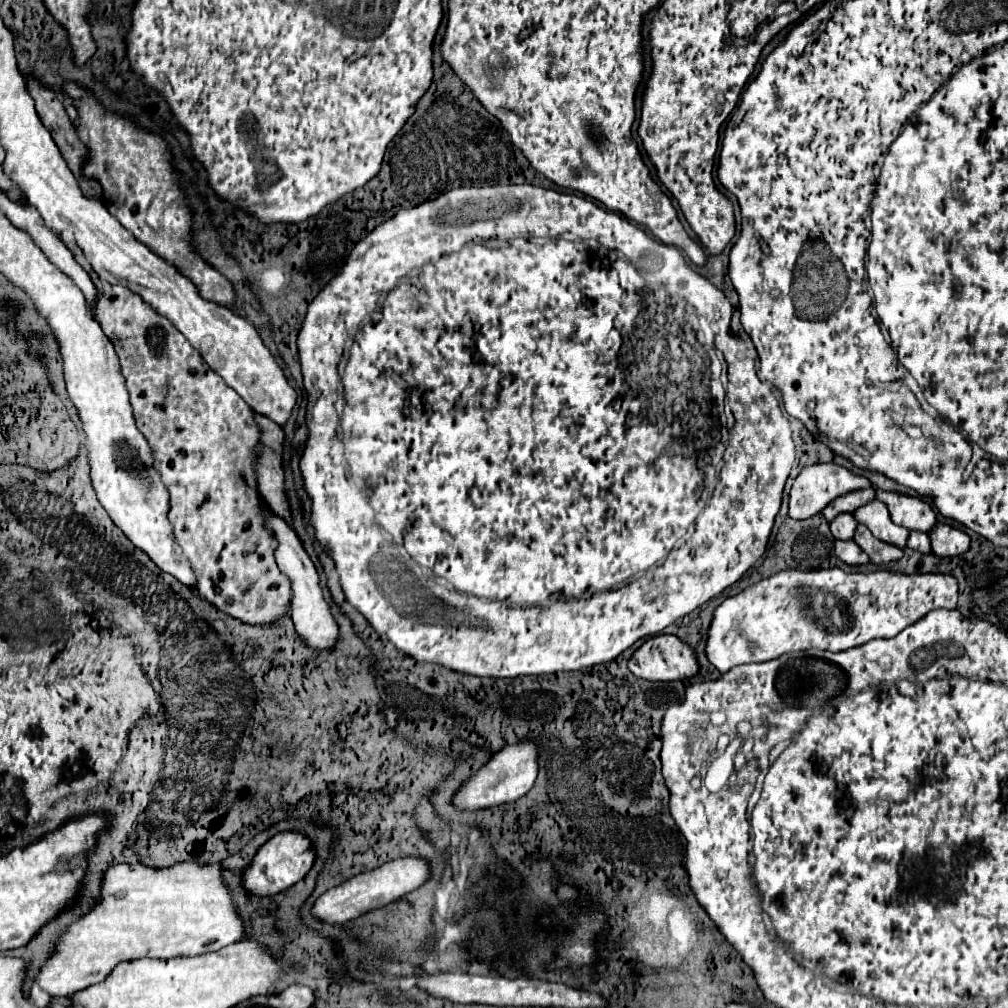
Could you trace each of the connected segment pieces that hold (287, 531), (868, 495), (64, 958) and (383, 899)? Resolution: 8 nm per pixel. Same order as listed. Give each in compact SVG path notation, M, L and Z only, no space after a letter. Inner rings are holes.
M259 504L259 510L265 518L263 526L265 530L271 532L273 540L277 542L277 548L275 548L275 560L277 560L277 566L279 570L291 580L291 590L293 590L293 598L291 598L291 618L295 622L295 630L299 630L299 634L303 636L305 644L313 646L313 648L319 648L319 650L329 650L335 640L337 640L337 624L335 620L331 618L329 614L329 606L323 598L323 592L319 588L319 576L317 576L317 570L311 562L311 558L305 554L297 534L287 526L287 522L283 518L279 518L267 504Z
M873 488L853 490L853 492L847 492L847 494L835 498L833 502L829 502L827 508L823 510L823 514L825 514L827 520L831 520L831 518L835 518L835 514L839 514L839 512L853 512L855 508L871 502L873 498L875 498L875 490Z
M181 862L173 868L155 870L141 864L115 864L105 870L99 900L93 908L71 922L57 940L57 950L43 962L37 984L49 996L67 996L83 990L95 982L101 982L113 966L123 960L137 958L177 958L177 956L199 956L205 952L221 950L227 944L239 942L245 934L245 922L235 912L229 892L221 882L221 864L201 866L195 862Z
M407 856L407 858L397 858L393 862L387 862L385 866L371 870L371 872L363 872L347 882L343 882L337 888L327 890L325 894L321 894L313 908L311 908L311 916L323 924L345 924L347 920L357 918L363 912L369 912L373 908L385 906L397 898L401 898L403 894L417 890L425 880L429 878L429 866L427 862Z

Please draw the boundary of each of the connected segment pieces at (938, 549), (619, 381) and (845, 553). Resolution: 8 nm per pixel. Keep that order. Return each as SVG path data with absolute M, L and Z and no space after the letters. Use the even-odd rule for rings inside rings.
M937 524L931 528L931 550L937 556L959 556L969 548L969 536L949 524Z
M495 184L495 186L485 186L485 188L483 188L483 186L479 186L479 188L465 188L465 186L459 186L459 188L453 188L453 190L447 190L447 192L443 192L443 194L441 194L441 196L439 196L439 198L435 198L435 200L427 200L427 202L423 202L423 204L419 204L419 206L413 206L413 208L405 208L405 210L399 210L399 212L397 212L397 214L395 214L395 216L393 216L393 218L389 218L389 220L385 220L385 222L381 222L381 224L379 224L379 226L375 226L375 228L373 228L373 230L371 230L371 232L369 232L369 234L367 234L367 236L365 236L365 238L361 238L361 240L359 240L359 242L357 242L357 246L355 246L355 250L353 250L353 252L351 252L351 254L349 254L349 258L347 258L347 262L345 262L345 266L343 266L343 270L341 270L341 272L339 272L339 274L337 274L337 276L335 276L335 278L331 278L331 280L329 280L329 282L327 282L327 284L325 284L325 286L323 286L323 288L321 288L321 290L319 290L319 294L317 294L317 296L315 296L315 298L313 298L313 302L309 302L309 306L307 306L307 316L305 316L305 320L303 320L303 324L301 324L301 330L299 330L299 336L297 336L297 350L299 350L299 364L301 364L301 374L303 374L303 378L305 378L305 390L307 390L307 408L311 408L311 416L309 416L309 418L307 418L307 422L305 422L305 424L307 424L307 440L305 440L305 448L303 448L303 454L301 454L301 462L299 462L299 470L301 470L301 476L303 476L303 486L305 486L305 492L307 492L307 496L309 496L309 500L311 500L311 520L309 520L309 522L311 522L311 526L313 526L313 532L315 532L315 538L317 538L317 542L319 542L319 544L321 544L321 546L323 546L323 548L325 548L325 550L329 550L329 558L331 558L331 560L333 560L333 562L335 562L335 570L337 570L337 574L339 574L339 584L341 584L341 590L343 590L343 594L345 594L345 598L347 598L347 602L349 602L349 604L351 604L351 606L353 606L353 608L355 608L355 610L357 610L357 612L359 612L359 614L361 614L361 616L363 616L363 618L365 618L365 620L367 620L367 622L369 622L369 624L371 624L371 626L373 626L373 630L375 630L375 632L377 632L377 634L379 634L379 636L385 636L385 638L387 638L387 640L389 640L389 642L391 642L391 644L393 644L393 646L395 646L395 648L397 648L397 650L399 650L399 652L401 652L401 654L405 654L405 656L409 656L409 658L413 658L413 660L417 660L417 662L435 662L435 664L441 664L441 666L445 666L445 668L449 668L449 670L453 670L453 672L461 672L461 674L469 674L469 676L485 676L485 678L517 678L517 676L525 676L525 674L537 674L537 676L539 676L539 674L553 674L553 672L567 672L567 670L583 670L583 668L589 668L589 666L595 666L595 664L605 664L605 662L609 662L609 660L613 660L613 658L617 658L617 656L619 656L619 654L621 654L621 652L623 652L623 650L627 650L627 648L629 648L629 646L633 646L633 644L635 644L635 642L637 642L637 640L639 640L639 638L645 638L645 636L653 636L653 634L659 634L659 632L661 632L661 630L663 630L663 628L665 628L665 626L669 626L669 624L671 624L671 622L675 622L675 620L677 620L677 618L683 618L683 616L685 616L685 614L689 614L689 612L693 612L693 610L695 610L695 608L697 608L697 606L701 606L701 604L705 604L705 602L707 602L707 600L709 600L709 598L713 598L713 596L717 596L717 594L719 594L719 592L723 592L723 590L725 590L725 588L727 588L727 586L731 586L731 584L733 584L733 582L737 582L737 580L739 580L739 578L741 578L741 576L743 576L743 574L745 574L745 572L747 572L747 570L749 570L749 568L751 568L751 566L753 566L753 564L755 564L755 562L757 562L757 560L759 560L759 558L761 558L761 554L763 554L763 552L765 552L765 548L767 548L767 542L769 542L769 536L771 536L771 528L773 528L773 522L775 522L775 516L777 516L777 512L779 512L779 506L781 506L781 502L782 502L782 494L783 494L783 489L784 489L784 486L785 486L785 483L786 483L786 481L787 481L787 479L788 479L788 477L789 477L789 475L790 475L790 472L791 472L791 469L792 469L792 466L793 466L793 463L794 463L794 461L795 461L795 446L794 446L794 442L793 442L793 440L791 440L791 426L789 426L789 420L787 420L787 416L785 416L785 412L783 412L783 408L781 408L781 406L779 406L779 402L777 402L777 398L775 398L775 396L773 396L773 392L771 392L771 388L767 388L767 386L765 386L765 384L763 384L763 382L761 382L761 380L759 380L759 376L757 376L757 368L755 368L755 360L753 360L753 358L751 358L751 354L749 354L749 350L747 350L747 344L745 344L745 342L743 342L743 340L741 340L741 338L739 338L739 336L737 336L737 334L733 334L733 332L731 332L731 330L729 330L729 328L731 328L731 316L733 316L733 306L731 306L731 302L729 302L729 300L727 300L727 296L725 296L725 294L723 294L723 292L721 292L721 290L717 290L717 288L715 288L715 286L713 286L713 284L711 284L711 282L709 282L709 280L705 280L705 278L703 278L703 276L701 276L701 274L699 274L699 272L695 272L695 270L693 270L693 268L691 268L691 266L689 266L689 264L687 264L687 262L685 262L685 258L683 258L683 256L681 256L681 254L679 254L679 250L677 250L677 248L673 248L673 246L667 246L667 244L661 244L661 242L657 242L657 240L655 240L655 238L651 238L651 236L649 236L649 234L647 234L647 232L643 232L643 230L641 230L641 228L637 228L637 226L635 226L635 224L631 224L631 222L629 222L629 220L627 220L627 218L623 218L623 216L621 216L621 214L617 214L617 212L609 212L609 210L605 210L605 208L601 208L601 206L597 206L597 204L593 204L593 202L591 202L591 200L585 200L585 198L579 198L579 196L575 196L575 194L563 194L563 192L555 192L555 190L547 190L547 188L539 188L539 186L531 186L531 184L519 184L519 186L517 186L517 184L509 184L509 186L505 186L505 184ZM641 296L643 296L643 334L633 334L633 332L635 332L635 330L639 330L639 328L641 328L641 318L639 318L639 316L641 316ZM717 351L718 351L718 352L719 352L719 353L720 353L720 354L721 354L721 356L722 356L722 357L723 357L723 359L724 359L724 360L725 360L725 362L726 362L726 364L727 364L727 367L728 367L728 384L727 384L727 385L726 385L726 392L725 392L725 390L723 390L723 384L721 384L721 380L719 380L719 374L721 374L721 364L719 364L719 358L717 358ZM715 386L719 386L719 402L715 402ZM725 398L728 398L728 401L729 401L729 402L730 402L730 404L731 404L731 414L734 414L734 416L735 416L735 430L731 430L731 424L729 424L729 416L727 416L727 410L725 410ZM335 402L345 402L345 406L343 406L343 414L341 414L341 428L343 428L343 442L341 442L341 434L339 434L339 418L337 418L337 412L335 412ZM343 444L345 444L345 460L347 460L347 464L349 464L349 470L351 470L351 474L347 474L347 470L344 470L344 469L341 469L341 470L339 470L339 469L338 469L338 468L337 468L337 467L338 467L338 466L339 466L339 465L340 465L340 464L339 464L339 460L340 460L340 458L343 458ZM325 458L327 458L327 460L331 460L331 464L327 464L327 466L323 466L323 460L325 460ZM351 476L353 476L353 480L355 480L355 482L361 482L361 486L363 486L363 492L365 492L365 496L367 496L367 498L369 498L369 502L371 502L371 504L369 504L369 502L367 502L367 498L365 498L365 496L363 496L363 492L361 492L361 490L359 490L359 488L357 488L357 486L355 486L355 482L351 482ZM335 484L337 484L337 488L341 488L341 496L343 496L343 510L341 510L341 508L331 508L331 502L325 502L325 500L331 500L331 486L335 486ZM385 530L387 530L387 532L389 532L389 534L391 534L391 536L393 536L393 540L395 540L395 542L403 542L403 544L399 544L399 546L401 546L401 548L403 548L403 550L405 550L405 552L407 552L407 554L409 554L409 550L429 550L429 558L431 558L431 562L433 562L433 564L429 564L429 566L427 566L427 568L425 568L425 570L419 570L419 566L415 566L415 562L411 562L411 558L407 558L407 554L403 554L403 550L399 550L399 546L395 546L395 542L391 542L391 538L387 538L387 532L385 532ZM413 542L417 542L417 544L419 544L419 546L421 546L421 548L411 548L411 546L409 546L409 544L413 544ZM441 582L445 582L445 588L443 588L443 590L441 590L441 592L439 592L439 596L443 596L443 598L437 598L437 596L435 596L435 594L437 594L437 588L435 588L435 586L437 586L437 584L441 584Z
M835 540L835 556L845 564L867 564L867 554L853 540Z

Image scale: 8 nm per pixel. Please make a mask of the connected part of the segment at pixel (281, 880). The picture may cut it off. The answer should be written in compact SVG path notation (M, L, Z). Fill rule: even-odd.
M281 832L275 834L269 842L265 842L259 852L253 856L251 864L243 870L241 874L241 886L247 890L251 896L275 896L289 886L297 884L311 868L315 858L313 848L309 846L309 840L297 832Z

